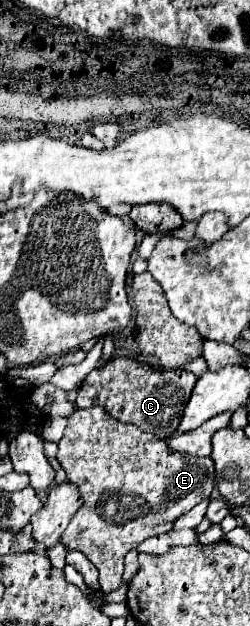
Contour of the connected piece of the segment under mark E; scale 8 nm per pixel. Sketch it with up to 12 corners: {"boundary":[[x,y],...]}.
{"boundary":[[73,411],[57,461],[83,495],[61,543],[99,569],[211,497],[209,457]]}

